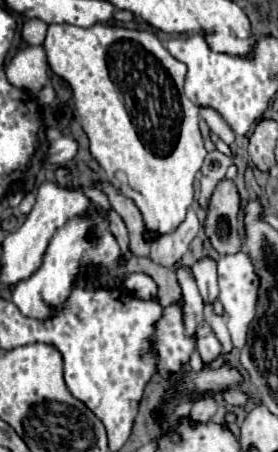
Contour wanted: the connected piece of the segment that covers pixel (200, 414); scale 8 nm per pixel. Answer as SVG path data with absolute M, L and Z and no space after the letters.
M206 396L206 400L198 400L198 404L192 406L192 412L190 412L190 422L196 426L196 424L206 424L214 412L216 412L216 406L218 406L218 400L214 400L214 396Z

